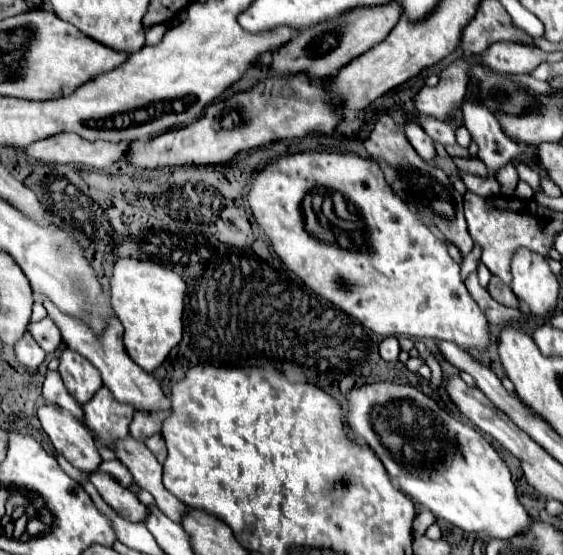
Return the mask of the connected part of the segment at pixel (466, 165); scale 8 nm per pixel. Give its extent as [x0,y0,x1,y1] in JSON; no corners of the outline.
[452,157,488,177]

